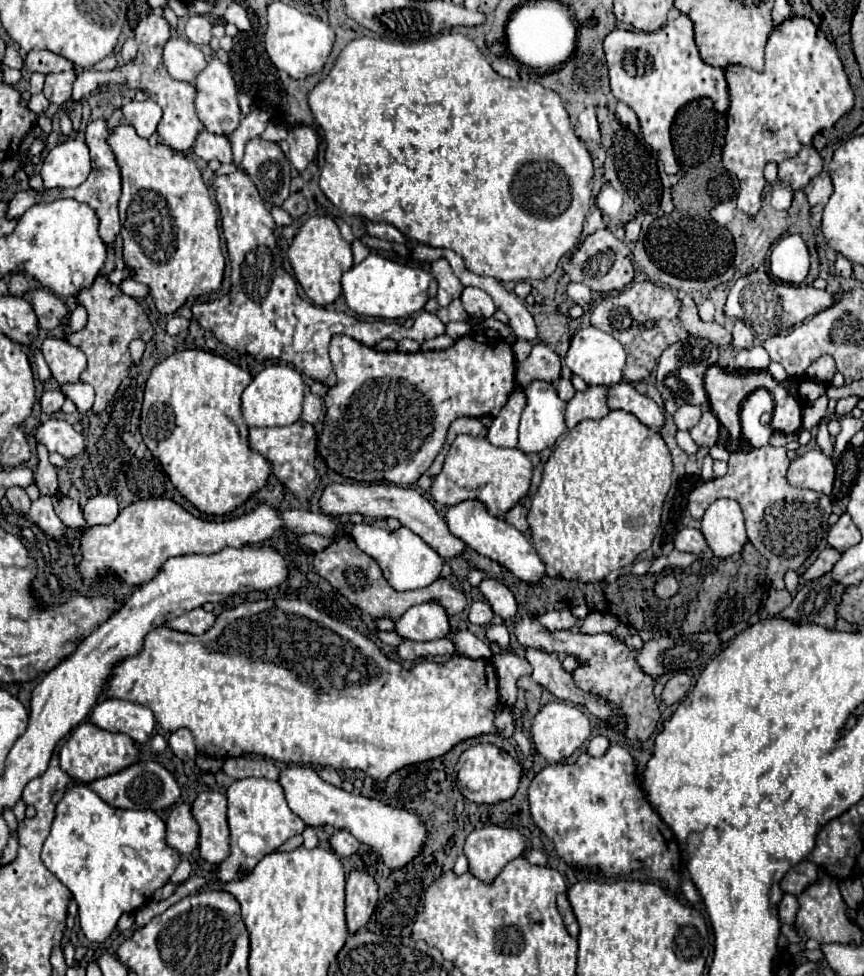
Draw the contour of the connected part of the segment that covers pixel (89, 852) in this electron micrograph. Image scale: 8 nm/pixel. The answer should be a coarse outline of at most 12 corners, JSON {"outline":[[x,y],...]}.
{"outline":[[73,780],[41,860],[87,940],[161,888],[179,854],[153,810]]}

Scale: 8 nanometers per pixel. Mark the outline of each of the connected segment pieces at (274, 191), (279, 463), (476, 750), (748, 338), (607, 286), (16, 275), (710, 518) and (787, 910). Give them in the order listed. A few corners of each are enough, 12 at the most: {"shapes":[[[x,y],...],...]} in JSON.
{"shapes":[[[249,140],[241,166],[265,206],[289,198],[291,164],[279,144]],[[251,428],[249,444],[299,500],[319,488],[317,432]],[[493,744],[461,754],[457,786],[475,804],[511,800],[521,766]],[[737,320],[733,326],[733,346],[753,348],[753,330]],[[587,236],[565,274],[593,292],[621,290],[635,270],[627,242]],[[13,272],[9,294],[23,296],[29,282],[23,272]],[[715,500],[701,532],[717,558],[741,552],[747,534],[739,504]],[[793,894],[781,898],[777,910],[783,922],[797,914],[797,898]]]}

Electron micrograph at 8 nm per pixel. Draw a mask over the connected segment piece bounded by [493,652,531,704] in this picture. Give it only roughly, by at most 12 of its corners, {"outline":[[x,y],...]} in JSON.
{"outline":[[513,652],[493,656],[501,702],[515,704],[515,682],[531,674]]}

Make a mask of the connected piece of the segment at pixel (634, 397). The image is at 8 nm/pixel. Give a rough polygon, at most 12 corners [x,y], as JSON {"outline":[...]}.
{"outline":[[621,380],[607,392],[611,410],[627,410],[649,428],[661,428],[663,410]]}

